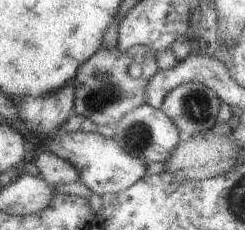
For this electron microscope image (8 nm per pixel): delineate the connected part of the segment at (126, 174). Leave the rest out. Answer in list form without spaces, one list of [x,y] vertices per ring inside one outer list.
[[[62,129],[56,132],[54,138],[46,140],[38,153],[50,152],[56,154],[64,160],[68,160],[80,176],[79,182],[82,182],[86,188],[90,188],[96,195],[104,196],[106,194],[118,194],[134,186],[138,180],[146,178],[146,168],[148,164],[136,158],[134,154],[126,152],[120,148],[113,138],[106,138],[99,134],[84,132],[64,132]]]

